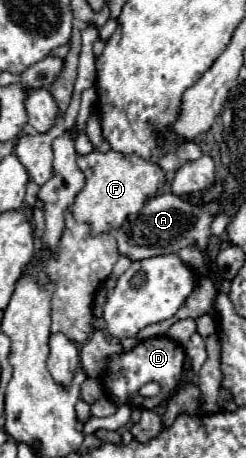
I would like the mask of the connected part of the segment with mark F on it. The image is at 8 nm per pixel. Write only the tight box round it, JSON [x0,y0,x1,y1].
[71,150,165,236]

